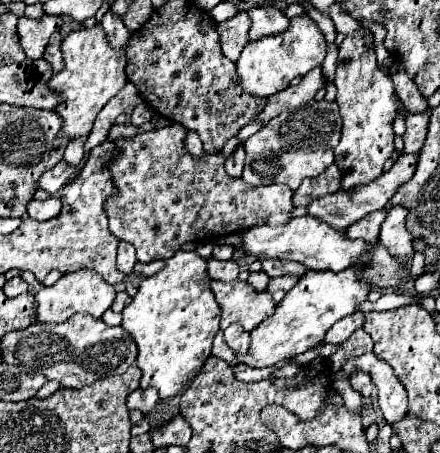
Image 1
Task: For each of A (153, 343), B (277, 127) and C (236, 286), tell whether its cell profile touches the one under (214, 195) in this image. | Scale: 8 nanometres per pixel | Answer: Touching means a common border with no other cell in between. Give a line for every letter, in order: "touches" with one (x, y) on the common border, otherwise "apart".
A: touches (173, 254)
B: touches (267, 184)
C: apart

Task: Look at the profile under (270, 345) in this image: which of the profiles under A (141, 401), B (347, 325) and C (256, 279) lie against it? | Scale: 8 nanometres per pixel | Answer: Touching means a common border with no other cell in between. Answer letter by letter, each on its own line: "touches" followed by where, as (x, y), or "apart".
A: apart
B: touches (335, 324)
C: apart

